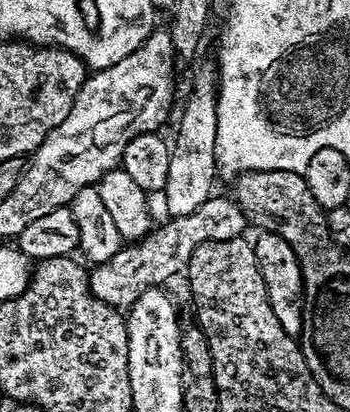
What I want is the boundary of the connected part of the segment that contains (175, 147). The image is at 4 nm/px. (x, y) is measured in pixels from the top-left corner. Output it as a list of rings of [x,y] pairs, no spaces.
[[[211,69],[202,72],[183,108],[179,128],[175,142],[172,143],[169,162],[169,177],[166,180],[166,188],[163,191],[165,206],[171,218],[185,217],[199,209],[205,201],[212,196],[213,182],[217,180],[216,168],[216,138],[217,138],[217,112],[216,100],[218,98],[217,76]]]

